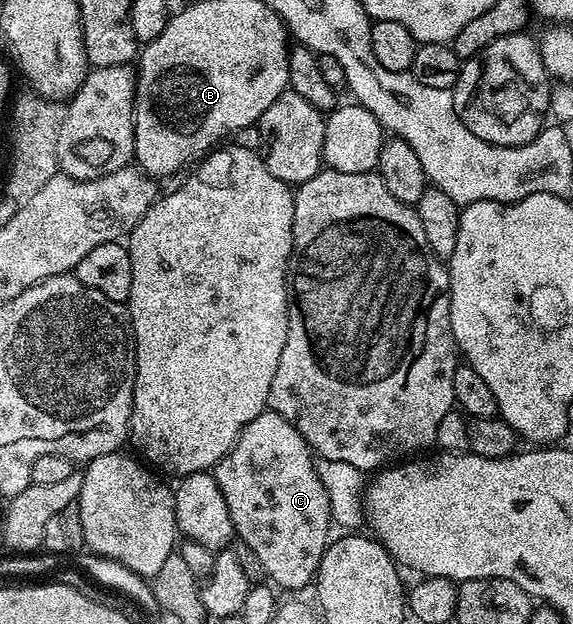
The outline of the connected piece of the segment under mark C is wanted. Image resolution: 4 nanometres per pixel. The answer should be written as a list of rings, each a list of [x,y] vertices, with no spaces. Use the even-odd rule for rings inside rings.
[[[272,410],[261,411],[251,423],[249,423],[240,433],[240,437],[234,442],[234,448],[231,449],[212,468],[214,480],[220,485],[220,493],[224,493],[224,501],[228,501],[228,513],[232,517],[232,525],[234,526],[234,534],[237,538],[243,539],[250,548],[256,553],[256,557],[260,557],[260,565],[264,565],[266,570],[266,579],[271,584],[277,585],[283,592],[295,591],[301,587],[311,586],[315,582],[318,566],[322,560],[322,554],[325,553],[328,544],[331,542],[330,527],[332,528],[332,520],[330,517],[330,501],[328,499],[328,489],[324,489],[324,485],[320,481],[320,477],[316,473],[314,464],[316,456],[311,451],[310,446],[304,441],[304,437],[300,437],[298,430],[288,421],[284,421],[284,417],[280,417],[280,413]]]

